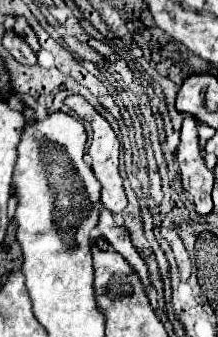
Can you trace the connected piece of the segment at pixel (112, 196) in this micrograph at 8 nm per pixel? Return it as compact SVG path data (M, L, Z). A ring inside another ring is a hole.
M68 95L66 97L66 107L72 109L80 119L86 119L94 131L94 145L90 145L88 149L88 155L90 155L90 165L92 165L92 171L96 175L96 179L100 181L102 185L102 205L106 209L110 209L112 213L122 213L128 205L128 199L126 199L126 193L124 193L124 183L122 183L122 177L120 177L120 169L118 169L118 155L120 155L120 143L118 143L118 137L114 135L110 123L82 97L82 95Z

